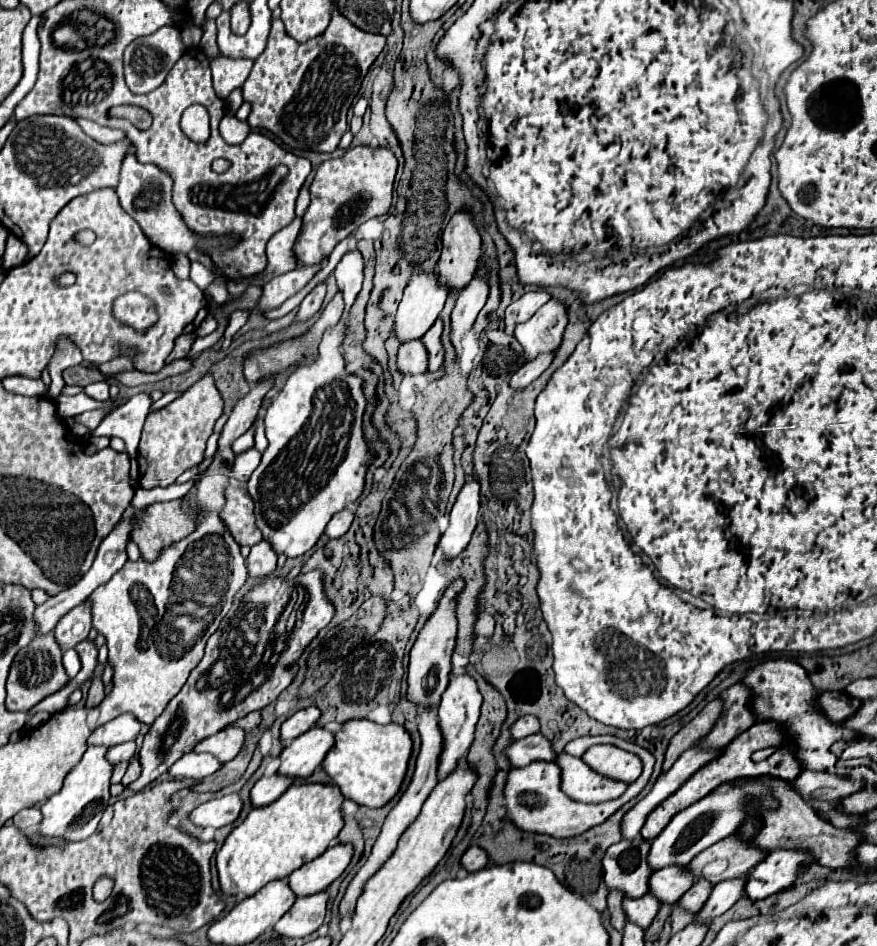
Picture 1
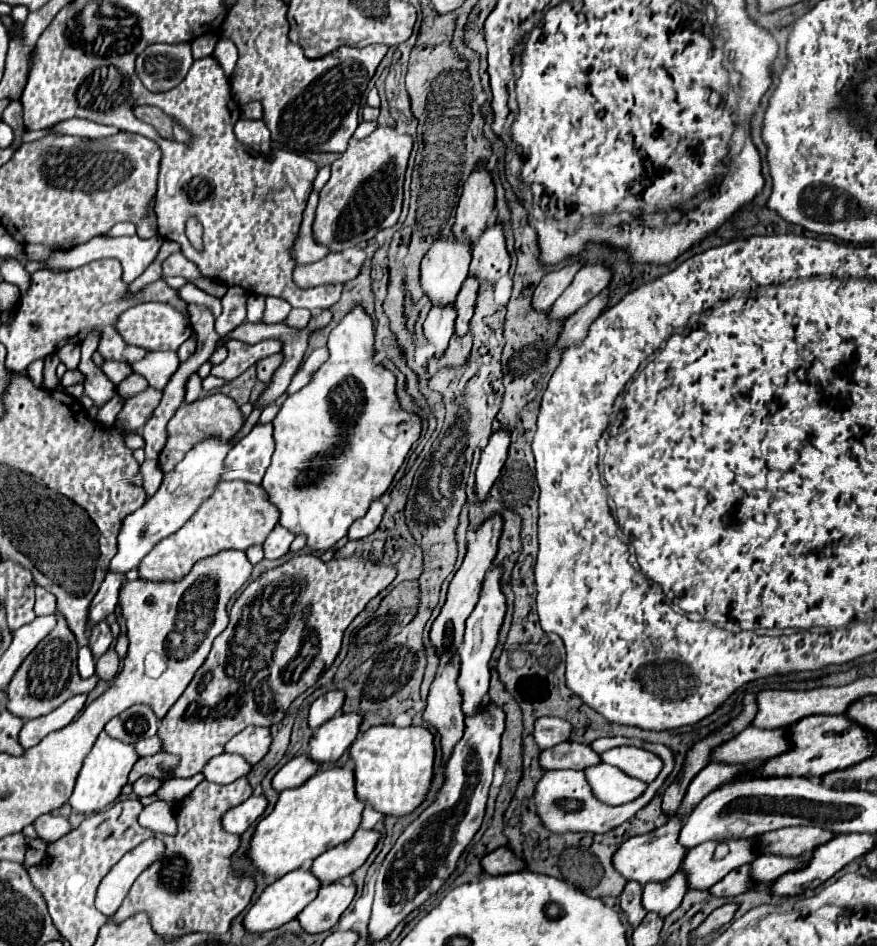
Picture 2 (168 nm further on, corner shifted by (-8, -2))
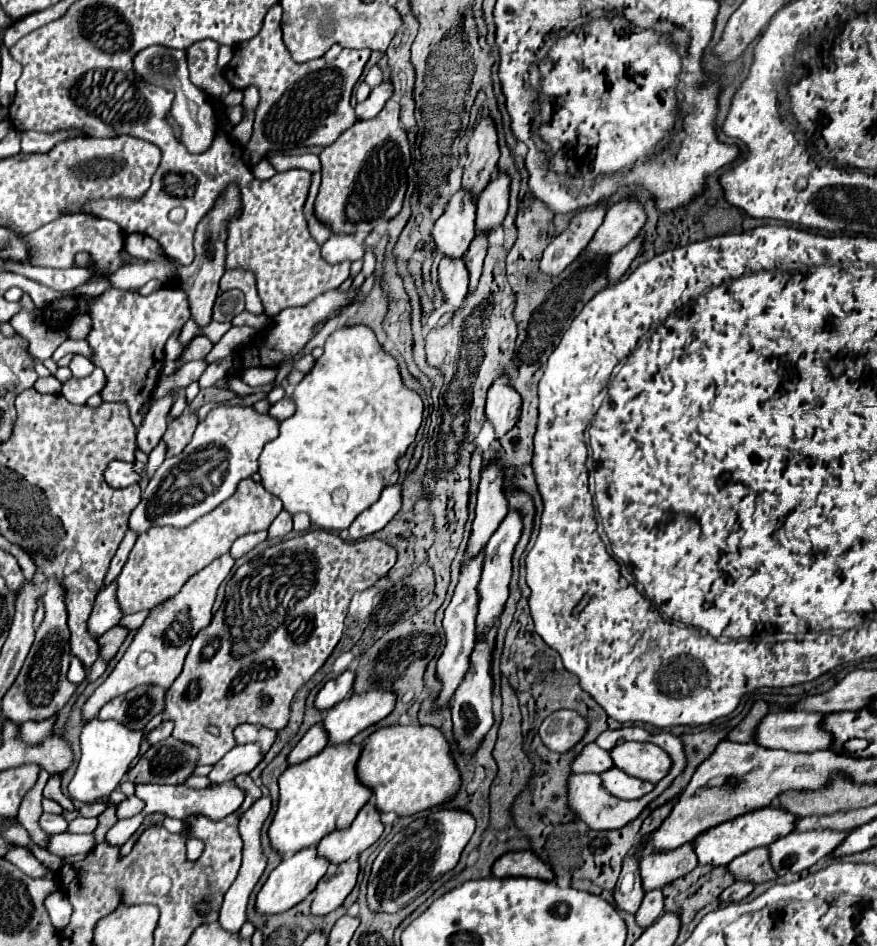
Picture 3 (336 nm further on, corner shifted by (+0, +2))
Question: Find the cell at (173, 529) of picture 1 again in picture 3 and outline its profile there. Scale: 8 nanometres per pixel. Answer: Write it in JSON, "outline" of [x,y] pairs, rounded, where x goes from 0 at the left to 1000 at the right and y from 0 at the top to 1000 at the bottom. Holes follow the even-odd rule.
{"outline":[[[276,507],[269,516],[269,522],[255,529],[246,539],[230,545],[212,558],[182,556],[171,558],[164,567],[157,567],[146,594],[135,609],[135,636],[141,649],[173,645],[187,634],[201,630],[205,622],[214,615],[217,609],[237,598],[244,590],[258,586],[265,573],[283,562],[303,560],[310,550],[319,543],[322,529],[310,524],[296,510]]]}

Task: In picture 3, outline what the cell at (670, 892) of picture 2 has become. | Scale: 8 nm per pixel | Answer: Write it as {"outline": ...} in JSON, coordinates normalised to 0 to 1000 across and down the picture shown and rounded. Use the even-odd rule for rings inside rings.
{"outline":[[[789,890],[778,892],[766,901],[755,901],[755,903],[746,901],[743,905],[734,905],[734,909],[730,909],[734,941],[739,943],[746,939],[755,939],[757,934],[784,924],[794,913],[796,909],[794,901],[789,901]]]}

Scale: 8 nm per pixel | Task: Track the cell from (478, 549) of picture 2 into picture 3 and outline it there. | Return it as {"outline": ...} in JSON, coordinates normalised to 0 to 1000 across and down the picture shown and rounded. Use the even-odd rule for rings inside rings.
{"outline":[[[559,488],[550,497],[547,516],[545,516],[545,533],[543,548],[538,552],[538,564],[534,571],[534,588],[540,588],[552,579],[559,571],[561,562],[568,558],[570,550],[579,543],[579,526],[575,520],[575,507],[570,503],[572,493],[568,488]]]}

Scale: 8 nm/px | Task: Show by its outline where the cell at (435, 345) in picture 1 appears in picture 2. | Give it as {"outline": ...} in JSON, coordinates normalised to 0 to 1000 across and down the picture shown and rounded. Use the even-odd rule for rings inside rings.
{"outline":[[[531,294],[527,300],[527,307],[518,319],[520,326],[520,342],[518,342],[518,355],[527,355],[534,351],[534,338],[538,336],[538,326],[545,309],[545,298],[540,294]]]}

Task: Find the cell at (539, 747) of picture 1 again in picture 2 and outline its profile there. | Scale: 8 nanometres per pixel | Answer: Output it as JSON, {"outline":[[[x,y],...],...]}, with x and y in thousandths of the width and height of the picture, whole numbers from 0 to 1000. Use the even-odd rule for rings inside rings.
{"outline":[[[643,784],[636,786],[634,791],[618,793],[613,797],[613,805],[620,814],[641,814],[641,812],[652,812],[652,814],[666,814],[670,810],[677,810],[684,805],[684,799],[666,786],[657,784]]]}

